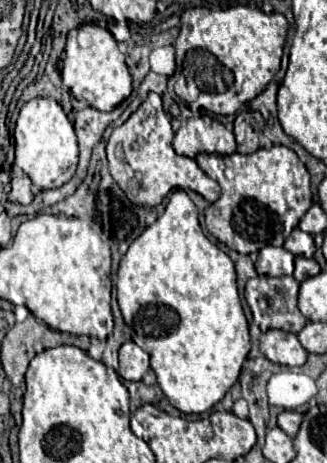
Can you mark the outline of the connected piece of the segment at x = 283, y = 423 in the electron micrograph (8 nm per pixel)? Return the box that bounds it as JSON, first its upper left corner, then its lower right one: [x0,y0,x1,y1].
[279,411,301,437]

